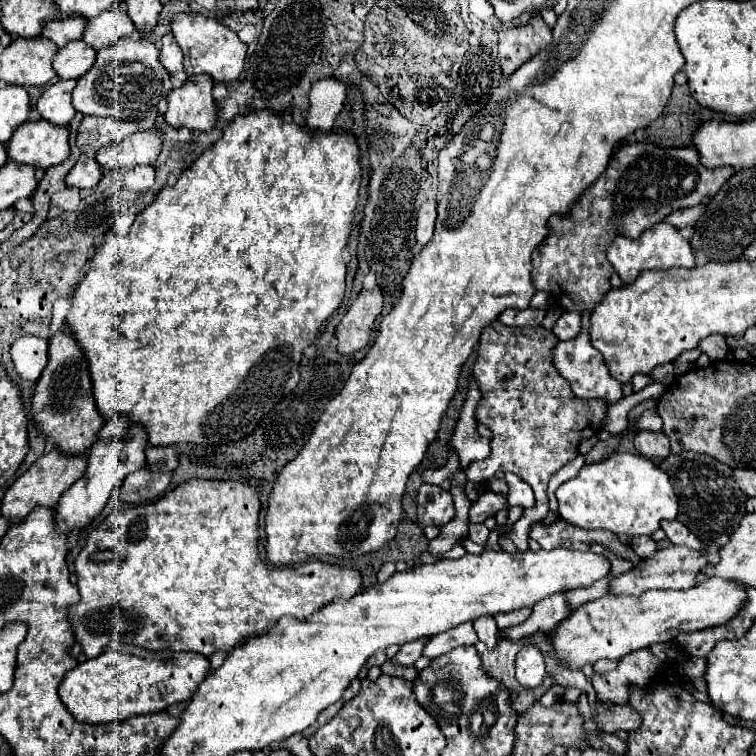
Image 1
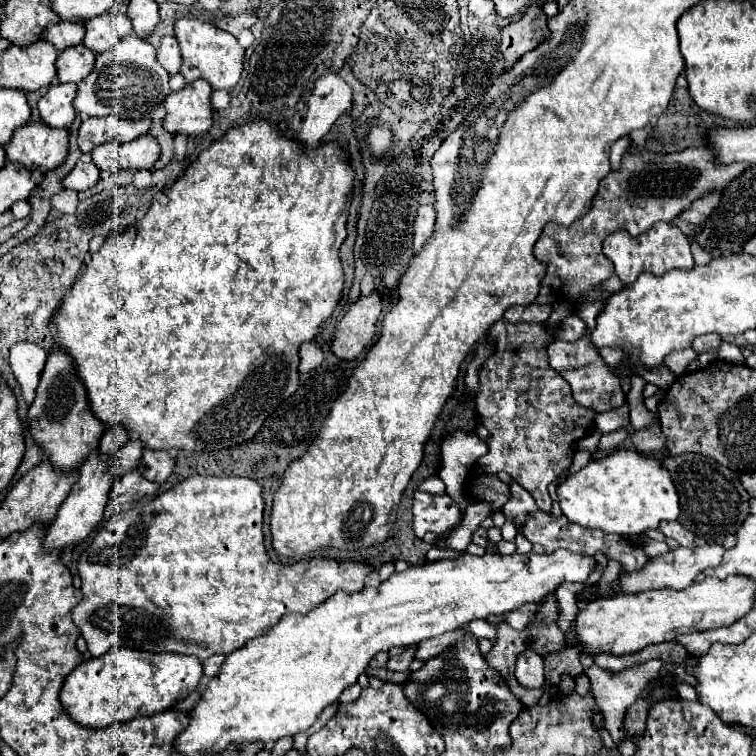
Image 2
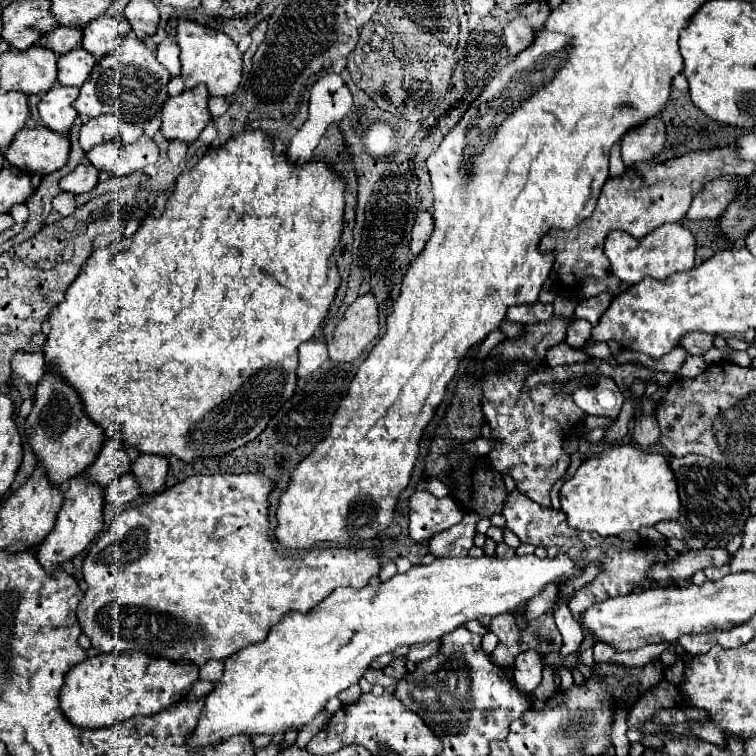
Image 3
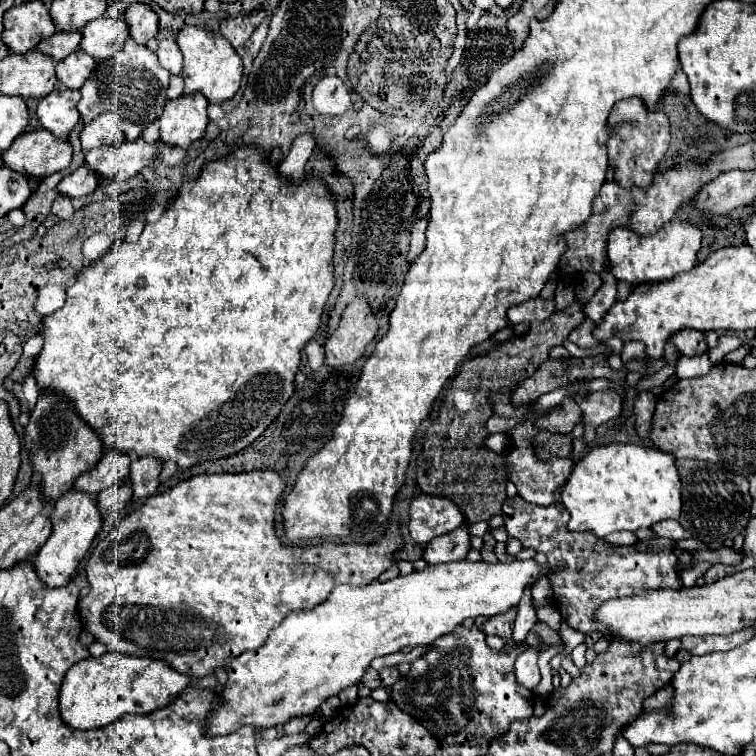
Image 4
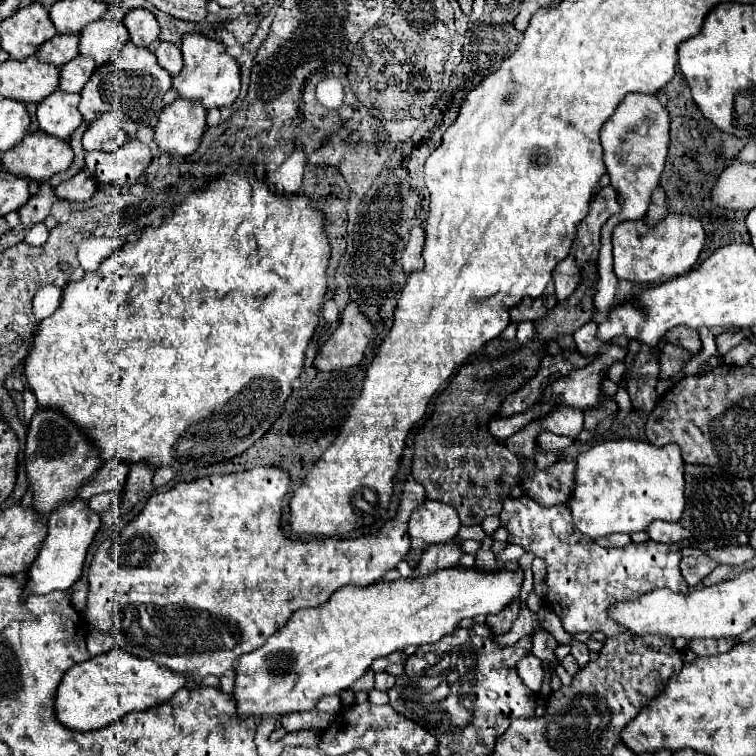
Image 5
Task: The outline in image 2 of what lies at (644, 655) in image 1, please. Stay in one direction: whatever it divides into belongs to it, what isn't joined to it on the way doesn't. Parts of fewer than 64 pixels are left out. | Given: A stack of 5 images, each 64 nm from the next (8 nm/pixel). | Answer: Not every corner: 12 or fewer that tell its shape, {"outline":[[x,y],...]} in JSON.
{"outline":[[662,660],[620,674],[586,668],[612,740],[626,738],[624,714],[658,678]]}

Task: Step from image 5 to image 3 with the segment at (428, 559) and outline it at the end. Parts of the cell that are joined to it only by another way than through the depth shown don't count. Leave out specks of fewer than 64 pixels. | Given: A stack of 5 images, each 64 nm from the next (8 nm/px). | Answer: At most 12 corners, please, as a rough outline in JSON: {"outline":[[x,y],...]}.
{"outline":[[472,512],[450,530],[432,536],[436,558],[466,556],[480,518]]}

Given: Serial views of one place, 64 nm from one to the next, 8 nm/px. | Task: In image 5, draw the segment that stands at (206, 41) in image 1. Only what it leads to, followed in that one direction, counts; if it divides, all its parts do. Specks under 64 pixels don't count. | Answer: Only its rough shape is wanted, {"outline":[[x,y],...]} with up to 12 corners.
{"outline":[[194,32],[182,40],[180,98],[228,108],[240,70],[220,42]]}

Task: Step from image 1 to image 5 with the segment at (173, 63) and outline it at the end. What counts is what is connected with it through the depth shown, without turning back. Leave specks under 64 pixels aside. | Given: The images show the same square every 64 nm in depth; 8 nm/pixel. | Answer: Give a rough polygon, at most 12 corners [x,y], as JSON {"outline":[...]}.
{"outline":[[172,42],[154,50],[158,64],[176,76],[182,52]]}

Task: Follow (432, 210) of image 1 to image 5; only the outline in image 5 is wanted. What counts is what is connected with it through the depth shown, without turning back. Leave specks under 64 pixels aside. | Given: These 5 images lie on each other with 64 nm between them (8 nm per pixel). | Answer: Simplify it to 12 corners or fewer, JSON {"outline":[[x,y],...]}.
{"outline":[[414,226],[402,252],[406,274],[424,266],[424,228]]}

